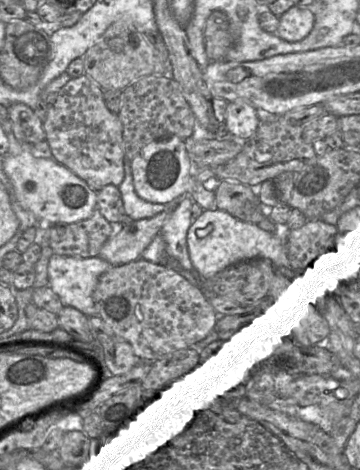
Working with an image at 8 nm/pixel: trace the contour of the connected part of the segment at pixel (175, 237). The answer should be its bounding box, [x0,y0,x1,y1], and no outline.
[160,196,200,276]

